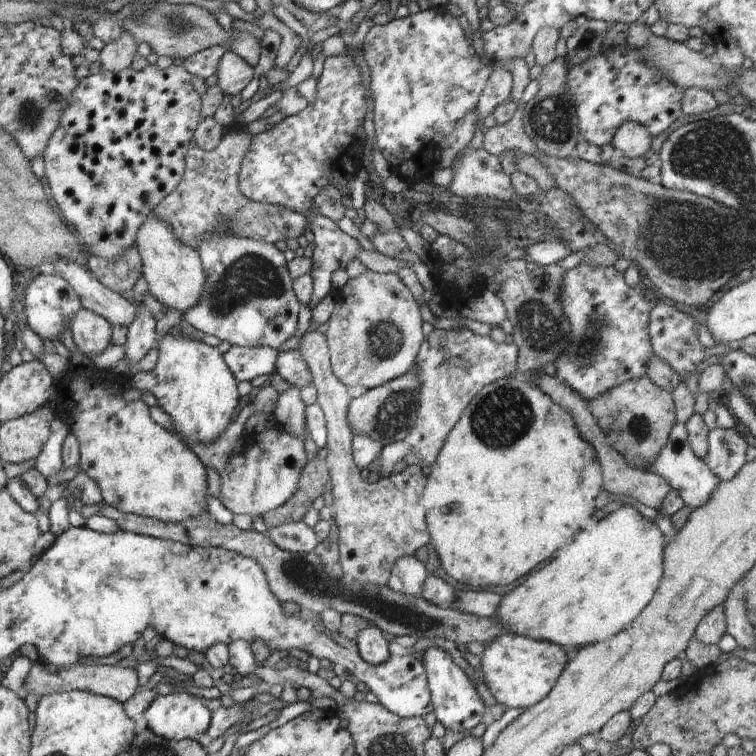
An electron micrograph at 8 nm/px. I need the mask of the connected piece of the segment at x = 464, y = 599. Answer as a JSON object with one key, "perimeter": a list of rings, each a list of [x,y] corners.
{"perimeter":[[[466,590],[456,592],[457,610],[467,614],[474,614],[480,618],[493,617],[496,608],[500,606],[503,596],[494,592],[484,592],[484,590]]]}

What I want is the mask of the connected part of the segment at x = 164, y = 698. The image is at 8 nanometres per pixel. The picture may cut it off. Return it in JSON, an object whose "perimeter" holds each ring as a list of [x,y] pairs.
{"perimeter":[[[180,689],[158,695],[144,712],[147,728],[157,736],[173,740],[190,738],[194,741],[208,731],[211,714],[202,698]]]}

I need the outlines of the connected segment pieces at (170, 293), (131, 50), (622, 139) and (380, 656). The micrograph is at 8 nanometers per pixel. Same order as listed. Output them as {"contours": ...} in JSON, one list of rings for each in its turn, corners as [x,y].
{"contours":[[[[154,212],[148,214],[144,224],[138,228],[135,241],[136,250],[143,263],[142,274],[148,282],[149,294],[166,308],[176,308],[185,315],[188,308],[196,306],[204,287],[204,268],[198,252],[176,238],[172,224],[160,220]]],[[[122,32],[117,42],[104,46],[100,51],[102,71],[120,73],[131,67],[138,55],[137,46],[138,43],[129,36],[129,33]]],[[[627,120],[614,135],[611,145],[620,149],[622,154],[629,159],[644,156],[651,147],[652,138],[641,124]]],[[[373,624],[362,628],[355,640],[360,657],[370,664],[384,664],[391,656],[387,636]]]]}

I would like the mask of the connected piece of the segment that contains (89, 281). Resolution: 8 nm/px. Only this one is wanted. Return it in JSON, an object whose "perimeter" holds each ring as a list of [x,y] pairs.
{"perimeter":[[[60,258],[51,269],[70,284],[84,309],[102,316],[110,325],[130,327],[136,306],[96,280],[86,265]]]}

